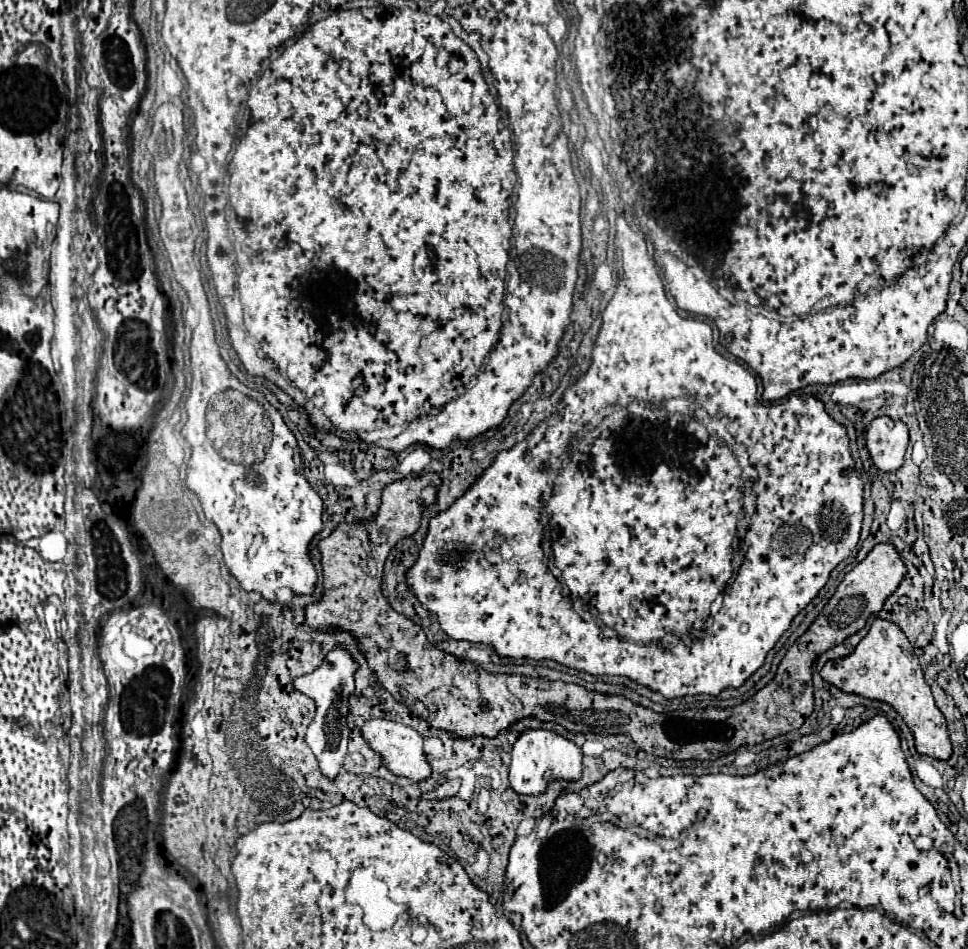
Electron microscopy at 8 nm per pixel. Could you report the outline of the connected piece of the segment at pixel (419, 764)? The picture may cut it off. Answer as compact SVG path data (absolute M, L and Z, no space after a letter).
M367 719L361 727L363 739L371 745L371 749L381 757L383 765L397 777L407 777L413 781L425 781L431 775L431 765L423 751L423 737L411 729L409 725L401 725L389 719Z

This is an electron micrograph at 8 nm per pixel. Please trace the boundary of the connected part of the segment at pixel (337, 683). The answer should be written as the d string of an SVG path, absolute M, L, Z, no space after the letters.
M333 649L331 653L327 653L325 663L319 669L315 669L313 673L299 675L299 677L293 679L295 691L311 697L317 703L317 715L315 715L315 719L311 721L311 725L309 725L309 729L305 733L305 741L311 747L311 751L315 753L315 757L317 757L323 777L329 779L329 781L337 779L337 775L341 773L345 755L347 755L349 729L347 729L345 717L347 717L347 711L349 711L347 709L347 697L355 689L355 683L353 683L355 669L357 669L357 665L351 659L351 655L343 653L343 649Z

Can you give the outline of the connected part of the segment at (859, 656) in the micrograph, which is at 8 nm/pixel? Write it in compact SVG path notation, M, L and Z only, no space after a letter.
M875 619L867 637L855 647L855 651L839 661L829 661L821 669L823 681L835 685L845 693L855 693L865 699L877 699L891 705L907 723L915 737L919 755L929 755L939 761L951 757L951 741L943 713L937 709L931 689L923 679L921 665L913 655L913 647L903 631L885 619Z

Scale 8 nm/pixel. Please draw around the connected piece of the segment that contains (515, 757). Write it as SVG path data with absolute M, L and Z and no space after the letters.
M531 729L525 731L513 745L511 751L511 771L509 771L509 783L519 795L541 795L547 791L547 785L551 781L579 781L581 777L581 749L559 737L553 731L545 729Z

